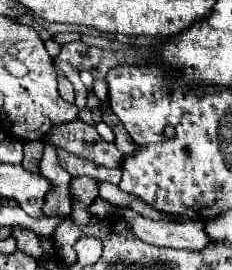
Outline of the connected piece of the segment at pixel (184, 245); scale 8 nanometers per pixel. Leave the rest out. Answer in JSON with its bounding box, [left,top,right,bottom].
[116,209,212,251]

